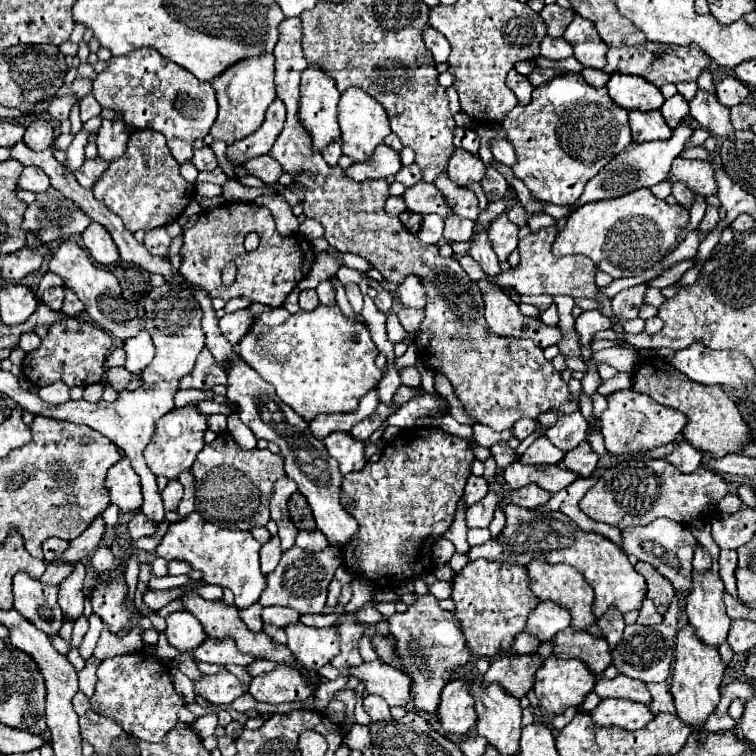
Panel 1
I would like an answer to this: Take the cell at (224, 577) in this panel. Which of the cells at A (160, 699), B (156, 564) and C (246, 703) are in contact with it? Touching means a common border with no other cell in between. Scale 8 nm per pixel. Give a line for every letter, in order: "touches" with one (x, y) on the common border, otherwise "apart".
A: apart
B: touches (162, 557)
C: apart

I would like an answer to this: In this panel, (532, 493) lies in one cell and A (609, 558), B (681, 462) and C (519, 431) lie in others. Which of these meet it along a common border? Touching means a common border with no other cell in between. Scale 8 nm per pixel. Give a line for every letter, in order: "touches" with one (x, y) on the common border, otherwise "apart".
A: touches (522, 507)
B: apart
C: apart

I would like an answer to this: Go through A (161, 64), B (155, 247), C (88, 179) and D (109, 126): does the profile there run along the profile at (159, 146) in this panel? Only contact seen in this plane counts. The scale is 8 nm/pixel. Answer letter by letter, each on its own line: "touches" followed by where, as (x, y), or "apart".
A: touches (165, 139)
B: touches (154, 228)
C: touches (101, 175)
D: touches (124, 149)

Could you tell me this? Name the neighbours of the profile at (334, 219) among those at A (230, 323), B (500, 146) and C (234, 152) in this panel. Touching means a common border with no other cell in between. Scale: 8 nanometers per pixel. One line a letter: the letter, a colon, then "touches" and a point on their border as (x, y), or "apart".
A: apart
B: apart
C: touches (283, 124)

